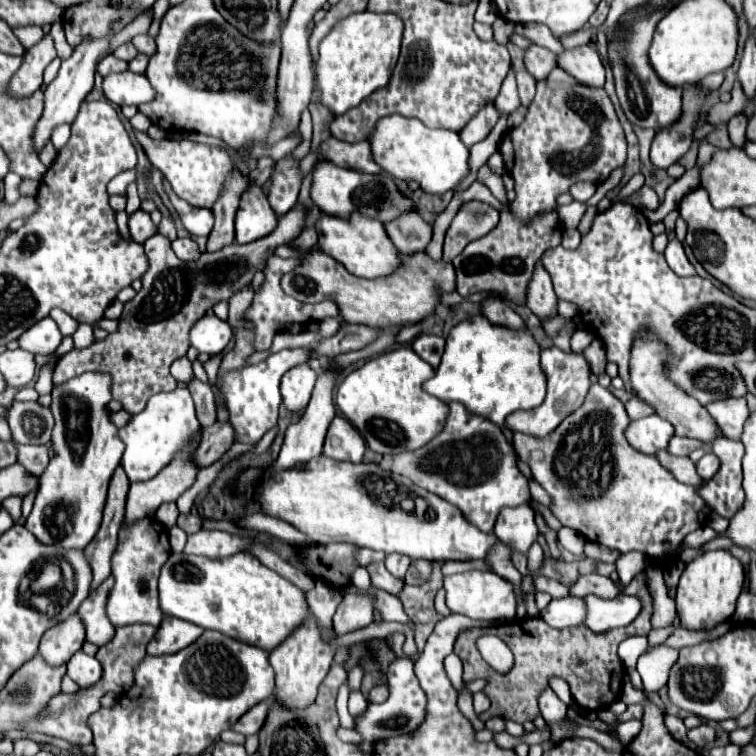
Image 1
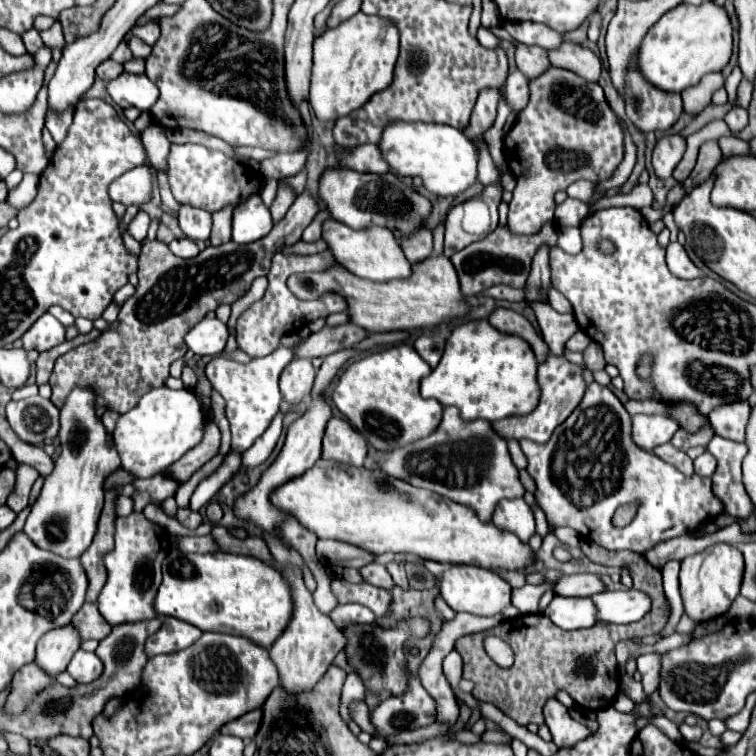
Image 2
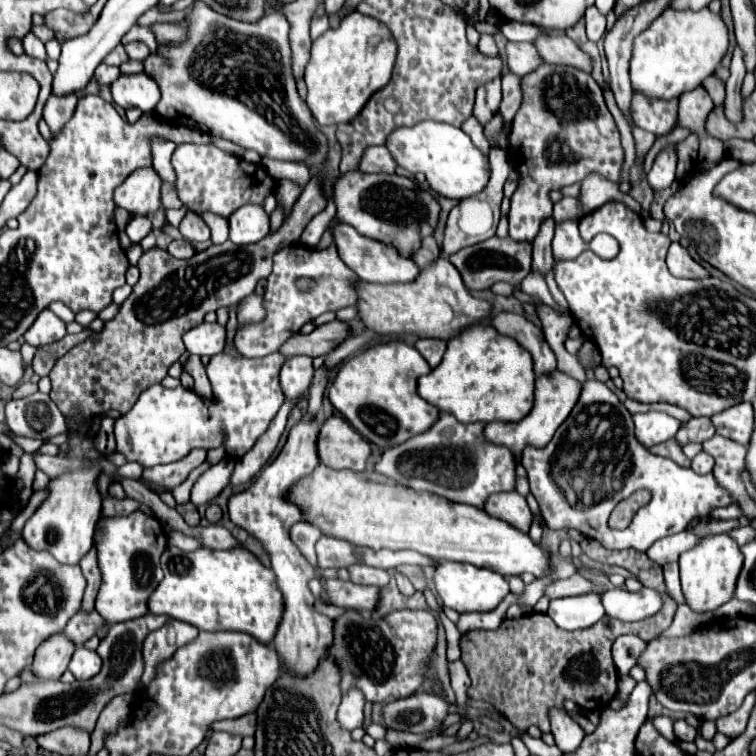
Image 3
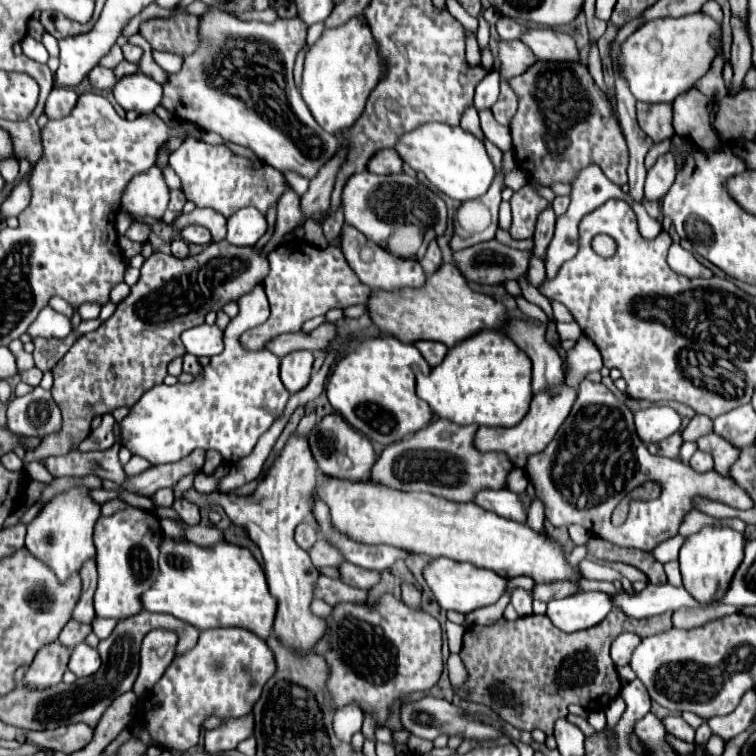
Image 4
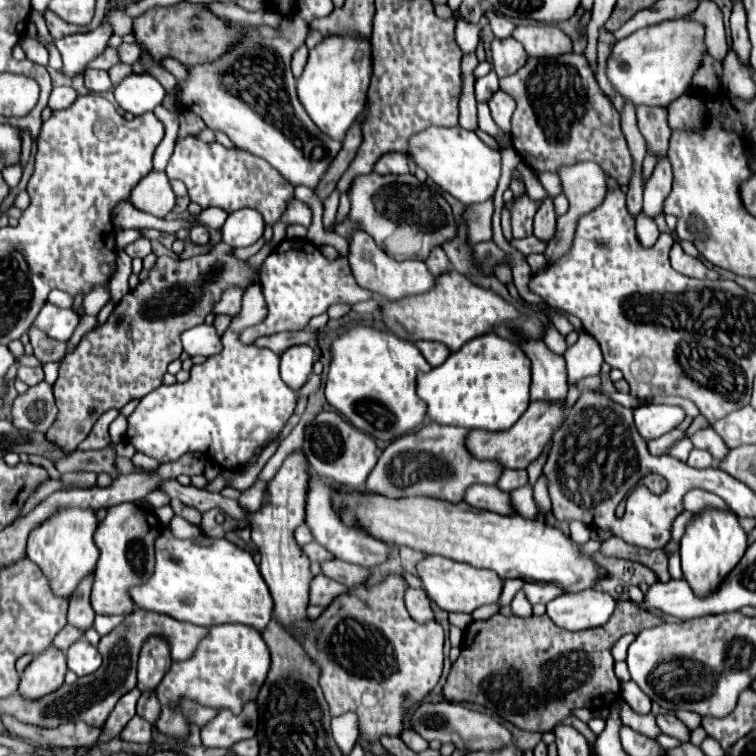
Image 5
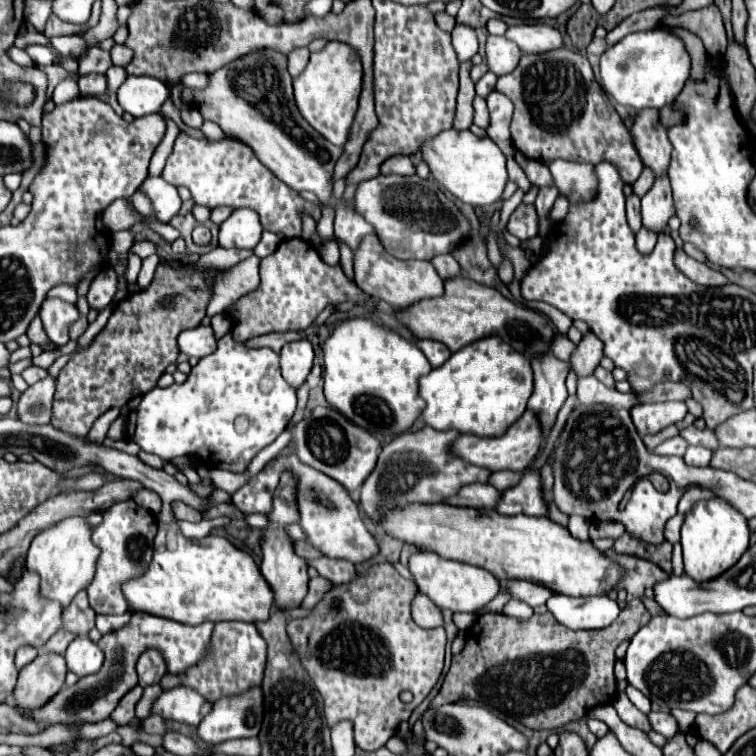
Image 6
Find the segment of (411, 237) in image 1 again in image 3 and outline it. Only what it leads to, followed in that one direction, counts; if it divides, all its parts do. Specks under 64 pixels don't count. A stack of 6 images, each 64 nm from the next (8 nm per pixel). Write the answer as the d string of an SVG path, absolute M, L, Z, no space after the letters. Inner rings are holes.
M428 236L428 238L422 240L422 248L420 248L416 254L412 254L412 260L418 262L420 270L424 270L424 268L428 268L428 264L432 264L438 256L440 256L438 244L436 244L434 236Z

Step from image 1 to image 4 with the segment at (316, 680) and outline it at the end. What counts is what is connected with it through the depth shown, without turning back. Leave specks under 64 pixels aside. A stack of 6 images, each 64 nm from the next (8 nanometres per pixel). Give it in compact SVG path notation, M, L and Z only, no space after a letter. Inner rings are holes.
M290 436L280 458L272 464L270 472L266 474L266 478L254 490L252 496L234 496L222 492L204 494L204 492L196 492L196 488L184 492L184 500L194 502L198 508L222 506L234 524L244 526L250 532L250 540L260 548L264 558L264 574L268 580L270 594L280 604L276 610L274 634L284 644L304 652L310 652L326 630L326 622L310 612L312 588L318 578L318 572L308 552L302 550L294 540L296 526L300 522L306 522L310 516L312 494L316 490L316 472L318 466L310 454L306 438Z

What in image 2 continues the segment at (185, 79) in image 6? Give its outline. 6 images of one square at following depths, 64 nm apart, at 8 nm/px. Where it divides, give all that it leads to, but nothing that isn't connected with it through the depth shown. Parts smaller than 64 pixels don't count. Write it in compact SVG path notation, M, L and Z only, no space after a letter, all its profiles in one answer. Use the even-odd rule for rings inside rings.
M150 22L144 26L135 26L131 33L126 34L124 41L129 42L135 36L148 45L153 46L160 36L160 26L156 23L158 22Z

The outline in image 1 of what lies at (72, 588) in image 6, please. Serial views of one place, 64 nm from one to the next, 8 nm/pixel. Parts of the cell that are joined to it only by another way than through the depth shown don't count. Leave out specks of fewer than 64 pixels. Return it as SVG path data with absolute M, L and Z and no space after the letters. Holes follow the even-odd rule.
M84 374L52 390L52 412L56 420L52 432L54 456L40 476L40 490L26 520L26 528L42 544L82 550L100 528L108 482L124 452L118 428L108 420L106 404L110 398L108 374Z

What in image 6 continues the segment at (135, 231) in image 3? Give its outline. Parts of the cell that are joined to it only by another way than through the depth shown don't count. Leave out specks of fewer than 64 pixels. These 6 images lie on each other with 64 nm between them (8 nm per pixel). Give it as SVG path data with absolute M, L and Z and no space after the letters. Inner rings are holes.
M124 230L124 232L116 232L116 234L112 234L112 248L114 248L118 254L124 252L124 250L130 250L132 244L134 244L134 236L132 236L132 232Z

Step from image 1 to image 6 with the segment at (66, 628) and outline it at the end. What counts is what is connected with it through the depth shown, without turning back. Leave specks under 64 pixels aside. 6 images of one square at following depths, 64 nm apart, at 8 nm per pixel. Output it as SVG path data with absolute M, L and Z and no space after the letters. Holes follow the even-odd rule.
M38 654L18 674L14 688L14 706L26 718L34 720L30 712L42 708L64 684L66 662L60 654Z

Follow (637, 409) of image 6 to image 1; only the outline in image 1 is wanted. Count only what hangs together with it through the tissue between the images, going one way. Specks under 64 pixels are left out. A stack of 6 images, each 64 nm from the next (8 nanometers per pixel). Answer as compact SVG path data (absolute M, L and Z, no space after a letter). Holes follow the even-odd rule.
M658 414L632 420L626 430L626 438L628 442L632 442L632 448L644 454L656 454L656 450L666 448L672 436L674 436L672 424L660 418Z

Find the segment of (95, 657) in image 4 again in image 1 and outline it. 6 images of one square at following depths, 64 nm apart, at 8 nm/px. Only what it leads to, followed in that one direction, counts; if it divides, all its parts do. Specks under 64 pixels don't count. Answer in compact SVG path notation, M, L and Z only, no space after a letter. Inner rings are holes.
M78 650L72 660L68 662L68 676L80 686L80 688L88 688L92 684L96 684L102 676L102 666L94 656L88 656L86 652Z

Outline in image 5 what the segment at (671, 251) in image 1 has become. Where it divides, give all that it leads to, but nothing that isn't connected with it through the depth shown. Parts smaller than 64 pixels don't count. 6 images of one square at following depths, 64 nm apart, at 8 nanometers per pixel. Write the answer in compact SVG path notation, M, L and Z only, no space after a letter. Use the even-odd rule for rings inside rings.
M678 242L672 246L670 262L672 262L674 270L678 270L678 272L682 272L684 276L690 276L690 278L698 278L698 280L704 280L704 278L716 280L716 278L720 278L720 274L716 270L712 270L712 268L706 268L702 264L702 260L684 254L684 250L680 248Z

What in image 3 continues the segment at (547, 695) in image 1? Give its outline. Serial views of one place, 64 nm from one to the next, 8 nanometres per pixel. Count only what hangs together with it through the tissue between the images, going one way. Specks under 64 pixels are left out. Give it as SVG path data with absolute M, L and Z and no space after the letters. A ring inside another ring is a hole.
M552 710L552 712L550 712L550 724L552 724L552 736L554 736L554 740L556 740L556 746L558 746L564 754L576 752L586 734L584 734L584 730L566 714L566 710Z

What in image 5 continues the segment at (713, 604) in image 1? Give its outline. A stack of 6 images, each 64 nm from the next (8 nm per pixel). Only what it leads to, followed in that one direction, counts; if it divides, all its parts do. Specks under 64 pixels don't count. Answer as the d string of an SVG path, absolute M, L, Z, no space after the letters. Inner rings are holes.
M702 510L686 526L686 532L680 540L680 558L682 558L682 572L692 590L700 596L716 590L726 574L740 562L746 552L746 532L738 522L738 516L728 510Z

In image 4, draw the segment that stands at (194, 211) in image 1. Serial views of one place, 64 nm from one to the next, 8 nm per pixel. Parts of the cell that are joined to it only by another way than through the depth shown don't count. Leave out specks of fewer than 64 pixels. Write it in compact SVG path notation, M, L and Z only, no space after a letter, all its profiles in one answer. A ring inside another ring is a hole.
M188 226L180 234L182 234L182 238L186 242L192 242L192 244L206 244L206 242L212 240L212 236L208 234L208 230L202 228L202 226Z

